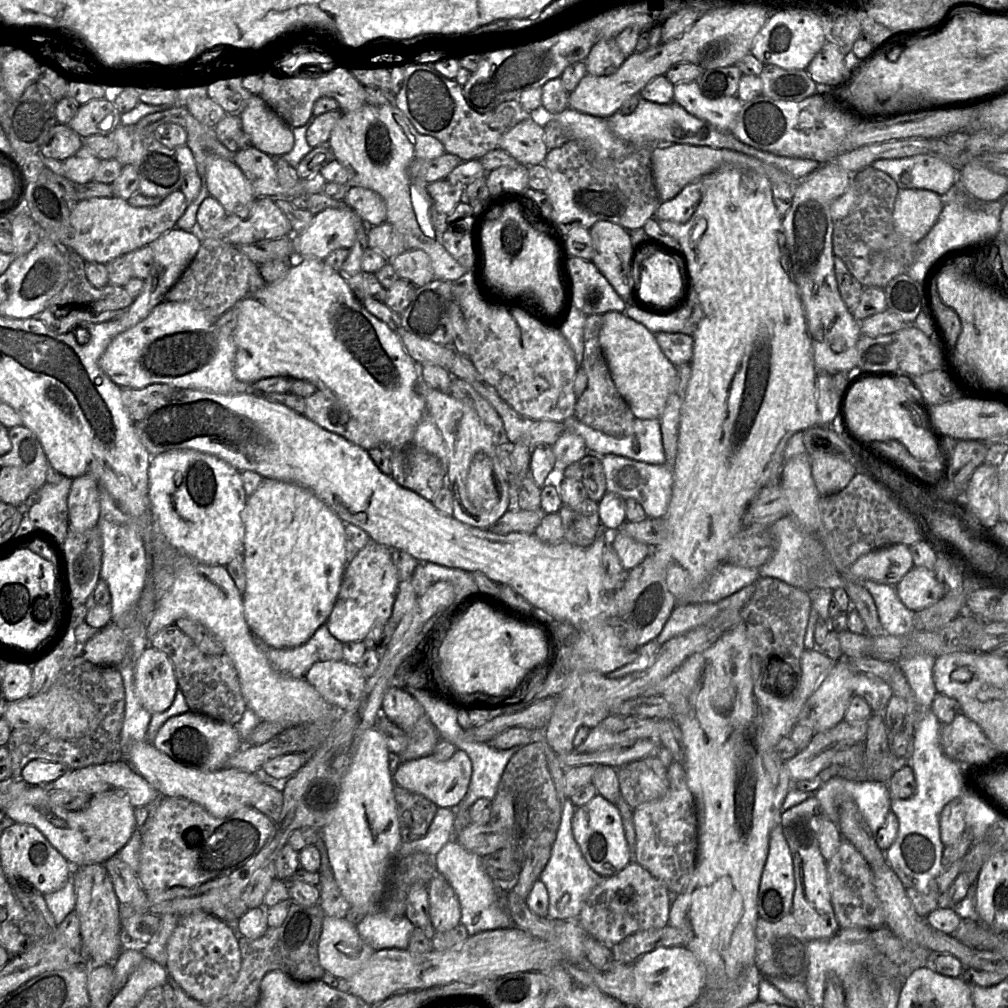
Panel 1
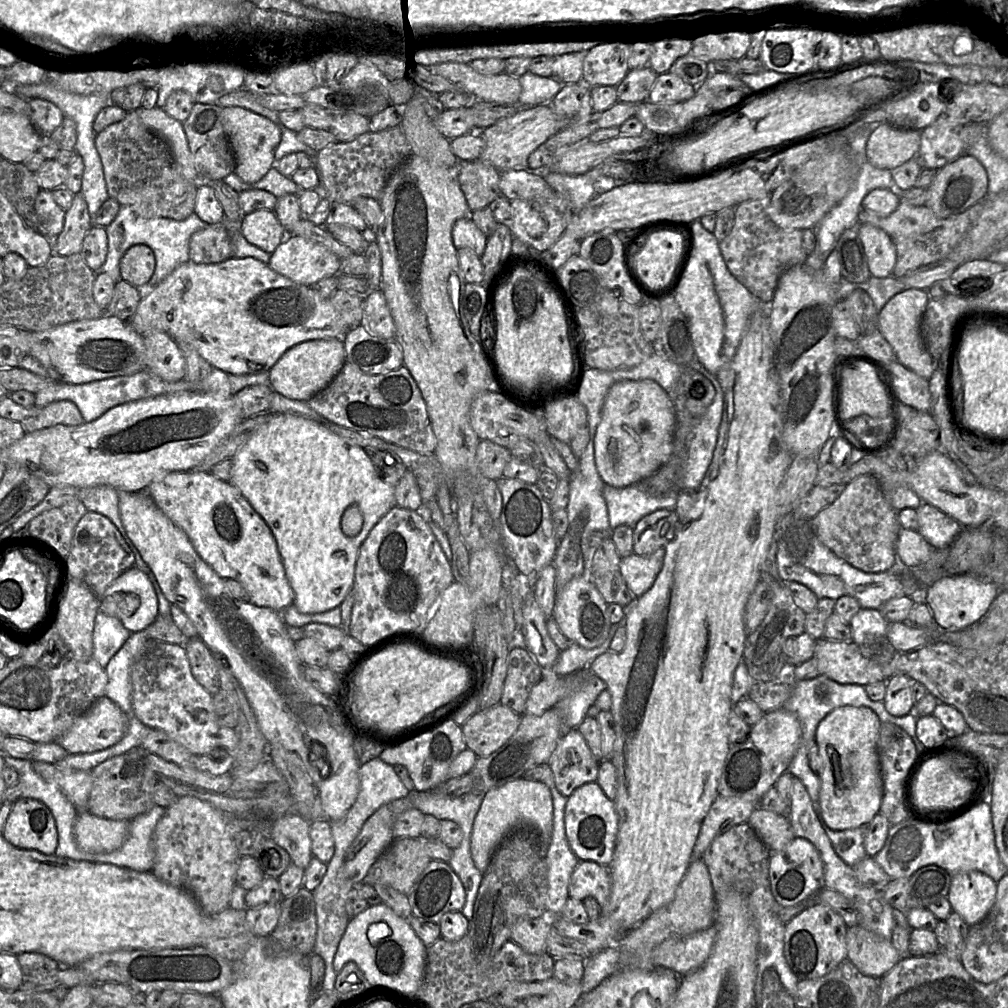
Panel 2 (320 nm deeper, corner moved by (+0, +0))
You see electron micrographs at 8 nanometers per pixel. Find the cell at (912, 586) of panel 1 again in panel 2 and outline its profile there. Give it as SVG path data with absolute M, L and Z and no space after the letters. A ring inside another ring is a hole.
M950 574L942 576L926 589L924 601L932 611L934 623L947 632L953 632L970 626L986 615L1001 590L995 583L973 574Z

